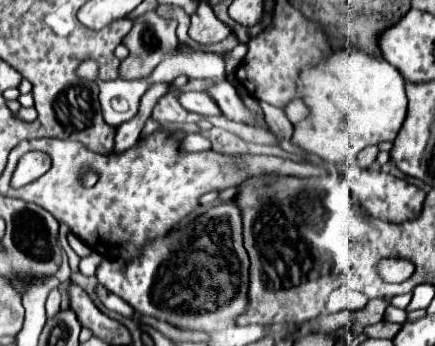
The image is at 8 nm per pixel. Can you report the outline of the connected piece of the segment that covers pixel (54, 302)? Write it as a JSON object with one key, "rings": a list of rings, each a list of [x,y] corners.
{"rings":[[[54,287],[54,289],[50,291],[50,295],[48,295],[48,301],[46,301],[46,315],[48,315],[48,317],[52,317],[52,315],[56,313],[56,309],[60,307],[60,297],[62,297],[60,289]]]}

